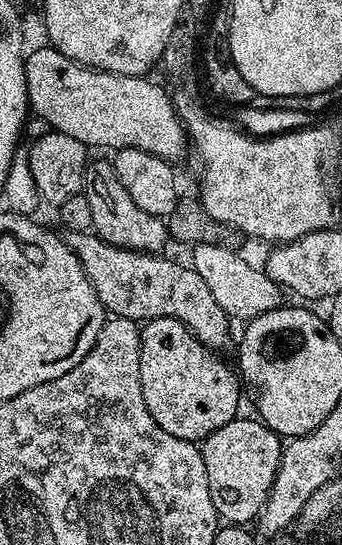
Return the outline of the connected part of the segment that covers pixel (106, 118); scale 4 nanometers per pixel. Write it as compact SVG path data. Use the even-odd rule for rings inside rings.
M43 46L36 52L36 56L28 56L24 65L24 73L28 79L28 103L31 111L36 112L41 121L49 129L70 134L70 138L78 138L85 146L96 148L133 148L146 150L158 158L169 162L176 162L180 151L189 147L187 135L182 134L182 124L179 119L172 120L172 102L164 96L152 78L125 78L116 72L101 72L77 64L68 56L60 55L57 48Z

